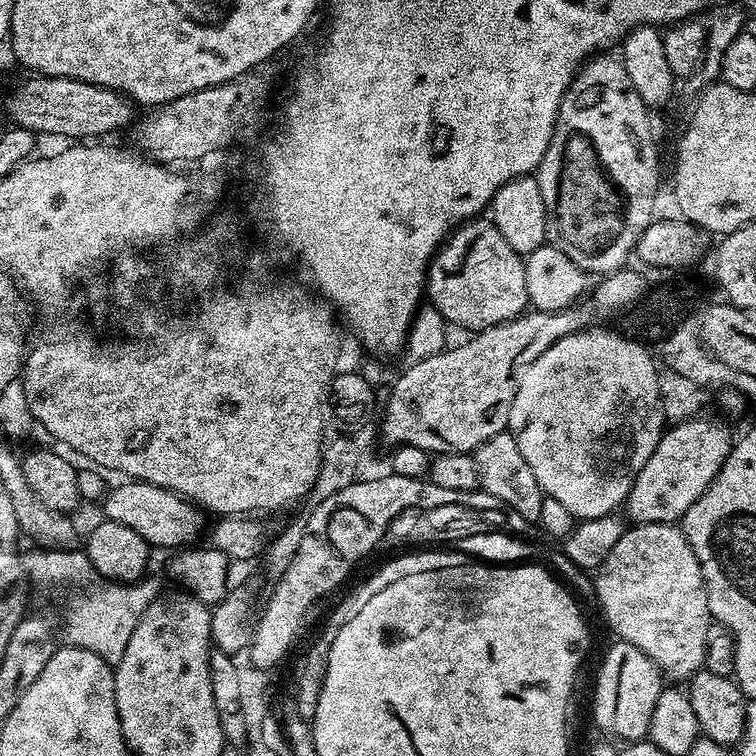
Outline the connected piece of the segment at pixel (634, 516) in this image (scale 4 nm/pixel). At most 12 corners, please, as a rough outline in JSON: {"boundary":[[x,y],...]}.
{"boundary":[[696,414],[673,423],[622,505],[633,525],[676,524],[734,436]]}

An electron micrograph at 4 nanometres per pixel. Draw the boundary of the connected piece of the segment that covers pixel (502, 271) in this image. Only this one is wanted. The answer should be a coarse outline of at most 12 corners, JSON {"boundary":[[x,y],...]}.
{"boundary":[[491,219],[457,227],[426,300],[479,330],[529,307],[521,253]]}

